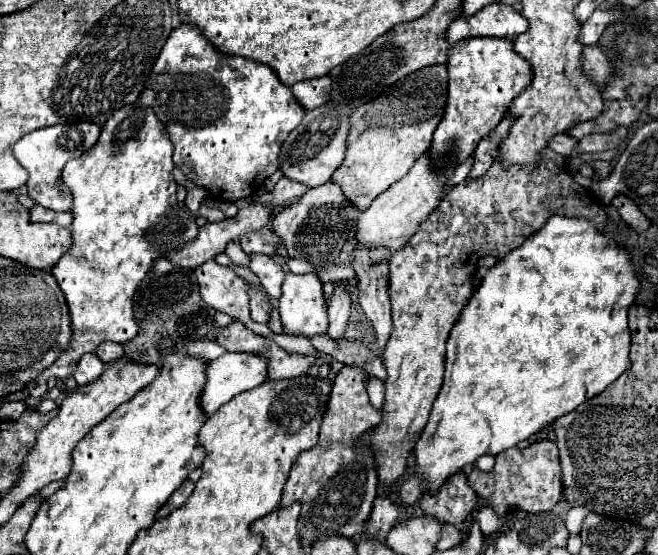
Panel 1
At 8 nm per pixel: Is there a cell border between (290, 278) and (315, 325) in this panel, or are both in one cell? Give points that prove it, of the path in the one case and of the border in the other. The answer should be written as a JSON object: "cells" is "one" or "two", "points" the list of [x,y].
{"cells":"one","points":[[304,293],[302,304],[314,318]]}

